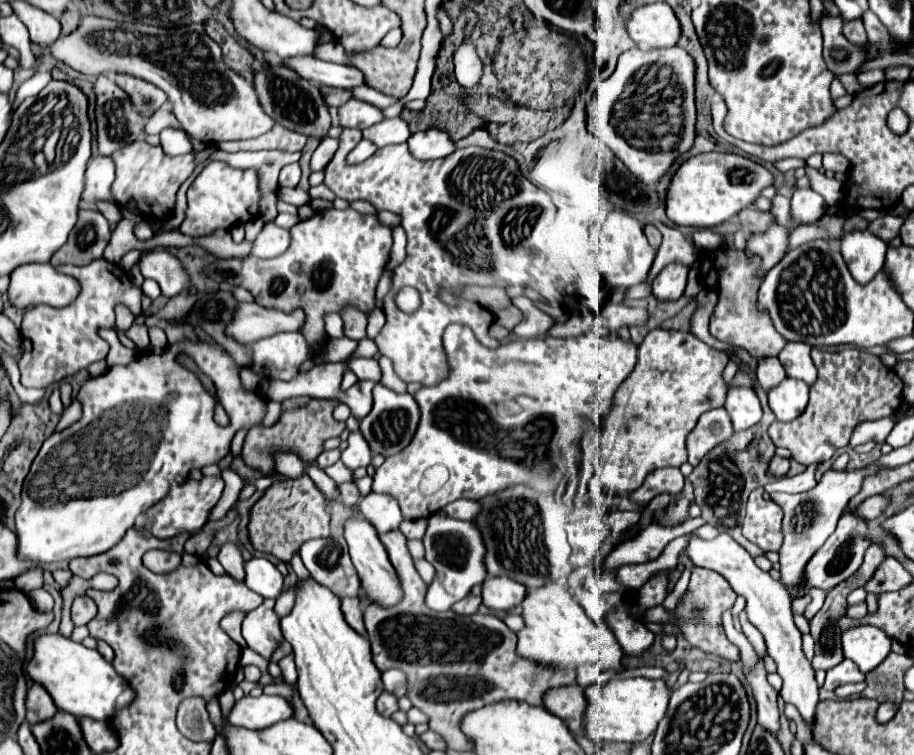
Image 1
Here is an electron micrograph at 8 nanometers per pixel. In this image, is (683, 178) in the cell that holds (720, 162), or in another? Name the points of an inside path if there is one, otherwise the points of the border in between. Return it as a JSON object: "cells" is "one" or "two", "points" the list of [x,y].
{"cells":"one","points":[[705,169]]}

